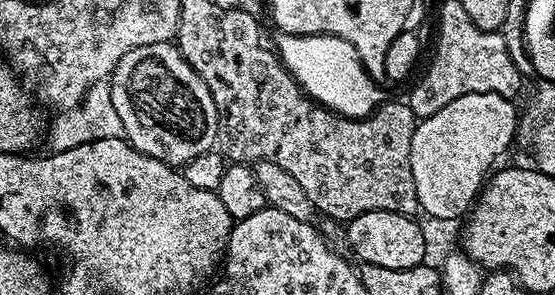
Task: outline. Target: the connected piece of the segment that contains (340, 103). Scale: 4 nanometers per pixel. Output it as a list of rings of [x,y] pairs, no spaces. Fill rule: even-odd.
[[[278,33],[275,50],[282,64],[292,73],[306,95],[334,112],[361,119],[369,116],[384,101],[381,86],[366,73],[358,52],[345,39],[337,36],[299,36]]]

